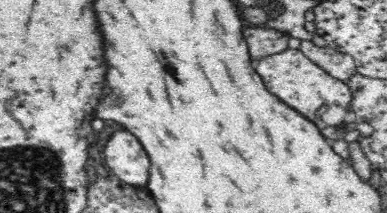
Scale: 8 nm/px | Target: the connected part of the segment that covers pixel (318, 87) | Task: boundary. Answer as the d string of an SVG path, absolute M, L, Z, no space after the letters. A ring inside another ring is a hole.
M288 48L284 52L258 60L256 72L262 76L268 92L272 92L274 96L280 96L280 100L286 102L290 108L296 108L302 116L312 121L320 129L322 136L325 136L326 139L336 140L342 136L337 128L324 121L324 117L320 118L318 112L324 104L335 104L348 108L352 93L344 81L330 76L323 68L314 64L300 49Z

